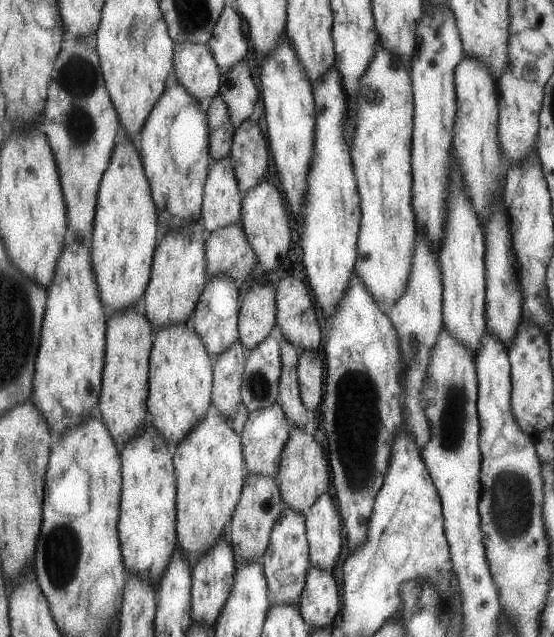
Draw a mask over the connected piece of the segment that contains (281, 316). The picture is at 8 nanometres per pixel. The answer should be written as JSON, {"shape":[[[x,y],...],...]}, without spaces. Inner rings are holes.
{"shape":[[[283,277],[275,288],[275,325],[283,339],[299,349],[321,350],[321,331],[317,324],[310,289],[295,277]]]}

